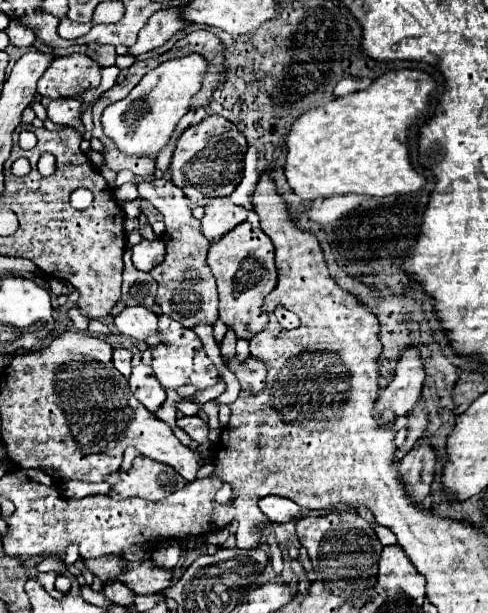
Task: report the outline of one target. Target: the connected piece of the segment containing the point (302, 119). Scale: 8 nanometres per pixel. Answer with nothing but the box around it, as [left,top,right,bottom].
[284,69,436,199]

